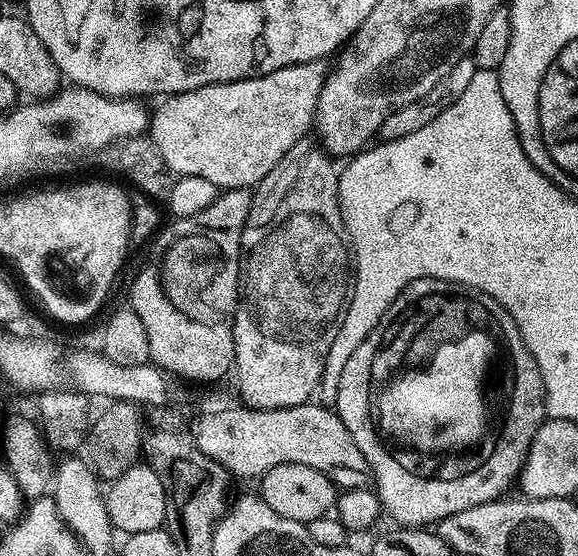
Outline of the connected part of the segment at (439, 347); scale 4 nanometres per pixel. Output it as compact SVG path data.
M417 279L409 283L398 294L396 301L388 305L384 317L364 337L364 345L352 353L348 365L344 365L344 373L340 373L340 389L336 404L338 416L344 421L348 433L352 433L352 441L356 441L356 449L364 453L364 461L368 461L373 486L382 503L382 510L387 516L395 519L395 524L408 527L436 525L444 517L452 517L452 513L460 513L460 509L472 509L472 505L484 505L493 499L503 498L510 486L515 486L526 466L526 454L532 445L532 437L536 437L536 429L547 418L546 387L542 383L542 374L524 341L520 337L518 327L510 314L492 297L483 291L471 287L462 287L459 283L449 283L443 279Z

